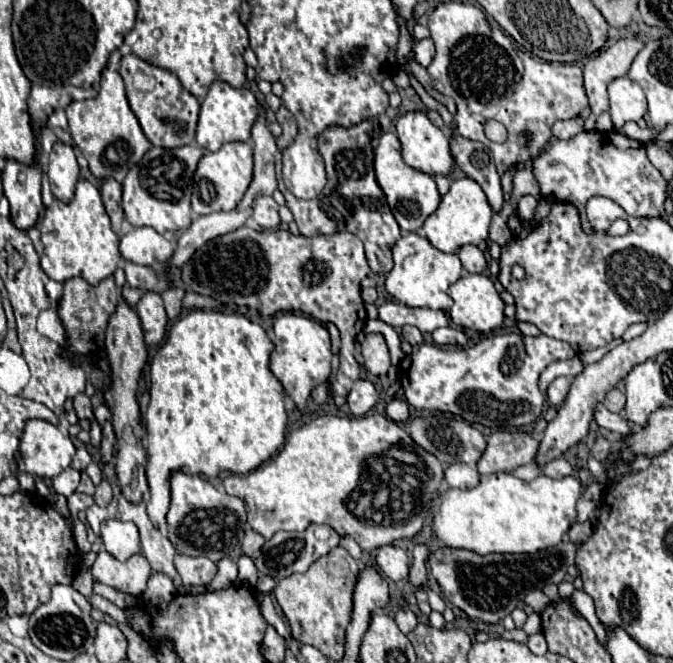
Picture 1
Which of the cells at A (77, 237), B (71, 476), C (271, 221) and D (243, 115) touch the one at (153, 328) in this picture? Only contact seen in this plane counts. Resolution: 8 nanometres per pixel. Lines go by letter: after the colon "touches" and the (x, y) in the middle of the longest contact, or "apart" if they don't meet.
A: apart
B: apart
C: apart
D: apart

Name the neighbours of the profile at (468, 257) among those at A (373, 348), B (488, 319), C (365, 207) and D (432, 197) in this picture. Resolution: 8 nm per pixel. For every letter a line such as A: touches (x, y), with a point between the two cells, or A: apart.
A: apart
B: touches (475, 273)
C: apart
D: apart

